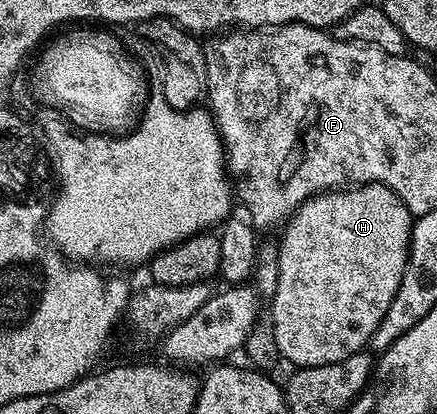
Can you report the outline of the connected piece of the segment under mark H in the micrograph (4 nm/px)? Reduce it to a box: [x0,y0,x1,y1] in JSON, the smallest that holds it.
[270,184,414,368]

